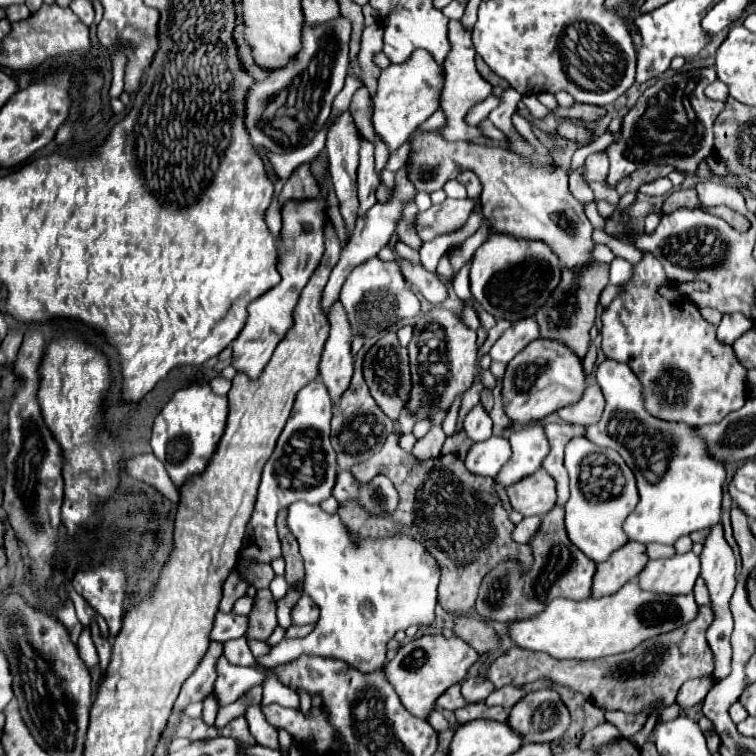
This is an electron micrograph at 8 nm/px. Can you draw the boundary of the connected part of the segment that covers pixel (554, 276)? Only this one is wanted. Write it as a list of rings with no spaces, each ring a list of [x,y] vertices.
[[[491,233],[489,239],[475,251],[471,261],[471,293],[475,301],[497,319],[525,319],[549,299],[551,291],[561,281],[557,255],[541,241],[517,239],[511,235]]]

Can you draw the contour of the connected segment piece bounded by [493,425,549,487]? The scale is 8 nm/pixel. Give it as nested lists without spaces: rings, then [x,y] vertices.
[[[529,425],[521,431],[515,431],[509,437],[509,443],[513,455],[509,463],[505,463],[505,467],[501,467],[501,471],[493,477],[493,481],[503,487],[509,487],[519,479],[535,473],[549,453],[549,443],[541,425]]]

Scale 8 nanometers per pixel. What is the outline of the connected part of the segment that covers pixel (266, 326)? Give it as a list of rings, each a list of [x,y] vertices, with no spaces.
[[[323,197],[311,201],[293,201],[293,203],[289,201],[283,207],[281,215],[283,215],[283,229],[281,229],[281,243],[277,245],[281,283],[269,289],[265,295],[257,297],[253,303],[249,303],[247,307],[249,319],[239,337],[231,343],[235,357],[233,367],[237,371],[247,373],[251,379],[261,375],[277,343],[287,335],[289,327],[293,327],[293,311],[297,307],[297,299],[323,255],[323,223],[327,219],[327,201]]]

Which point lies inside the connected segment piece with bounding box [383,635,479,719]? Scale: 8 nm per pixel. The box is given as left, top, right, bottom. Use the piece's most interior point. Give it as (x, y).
(423, 669)

